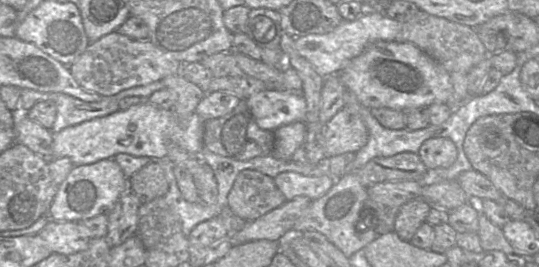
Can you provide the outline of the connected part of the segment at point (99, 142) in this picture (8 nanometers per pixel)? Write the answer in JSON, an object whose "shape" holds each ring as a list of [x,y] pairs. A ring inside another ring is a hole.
{"shape":[[[147,100],[53,134],[52,159],[68,157],[74,166],[114,159],[119,153],[161,159],[167,155],[169,143],[175,143],[186,152],[199,156],[203,148],[204,122],[196,112],[188,120],[179,120],[171,109],[160,108]]]}

